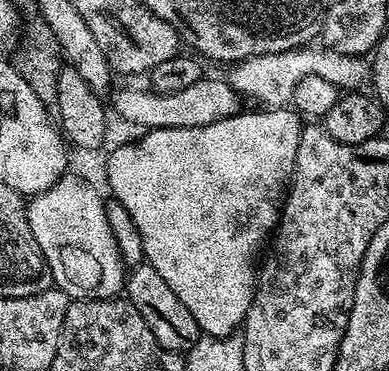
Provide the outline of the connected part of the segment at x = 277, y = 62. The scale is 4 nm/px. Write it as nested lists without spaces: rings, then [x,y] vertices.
[[[318,46],[294,48],[291,52],[277,52],[263,56],[249,56],[246,60],[237,61],[228,75],[228,83],[239,97],[248,96],[259,100],[259,105],[267,109],[287,107],[293,101],[294,91],[298,83],[309,76],[324,78],[324,82],[332,82],[339,90],[358,90],[370,79],[370,64],[361,56],[340,54],[337,50],[323,50]]]

